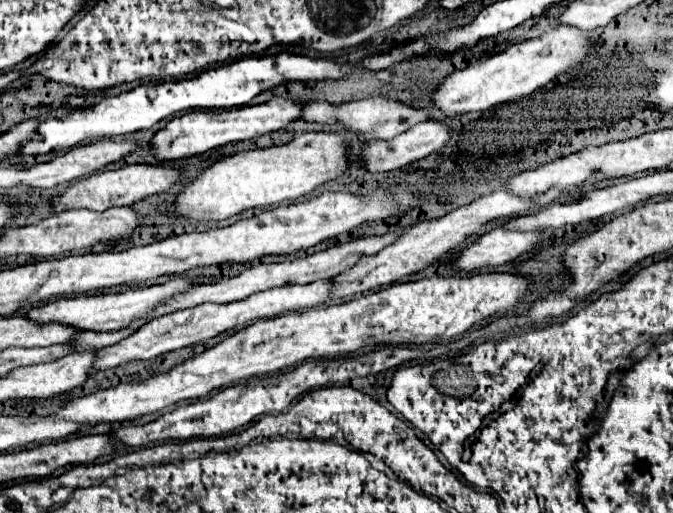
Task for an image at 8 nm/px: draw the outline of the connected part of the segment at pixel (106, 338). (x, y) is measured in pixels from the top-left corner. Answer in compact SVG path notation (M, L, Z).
M139 319L139 321L135 321L135 325L131 325L127 329L121 329L121 331L113 331L113 333L83 331L83 333L79 333L79 337L75 337L75 343L77 343L75 351L81 351L81 349L103 349L103 347L109 347L109 345L115 345L121 339L129 337L133 331L137 331L143 323L147 323L147 321Z

